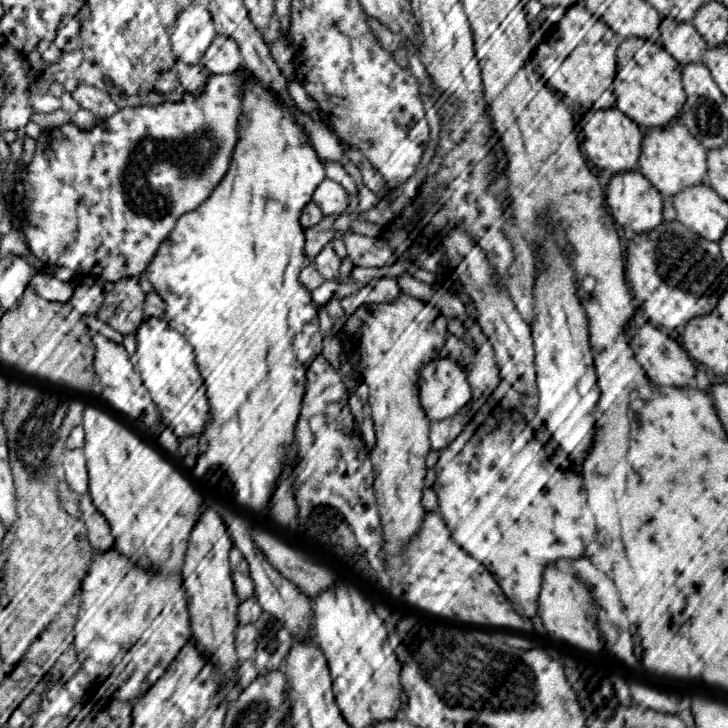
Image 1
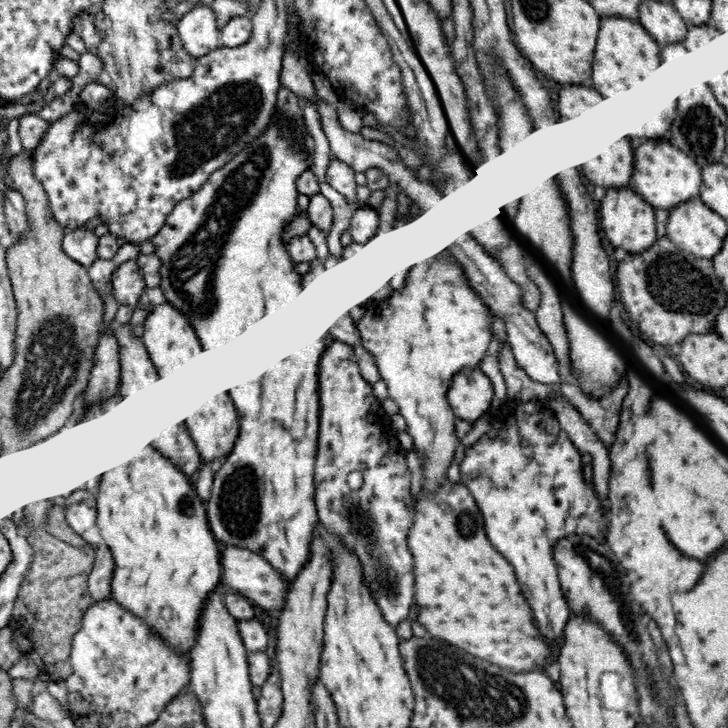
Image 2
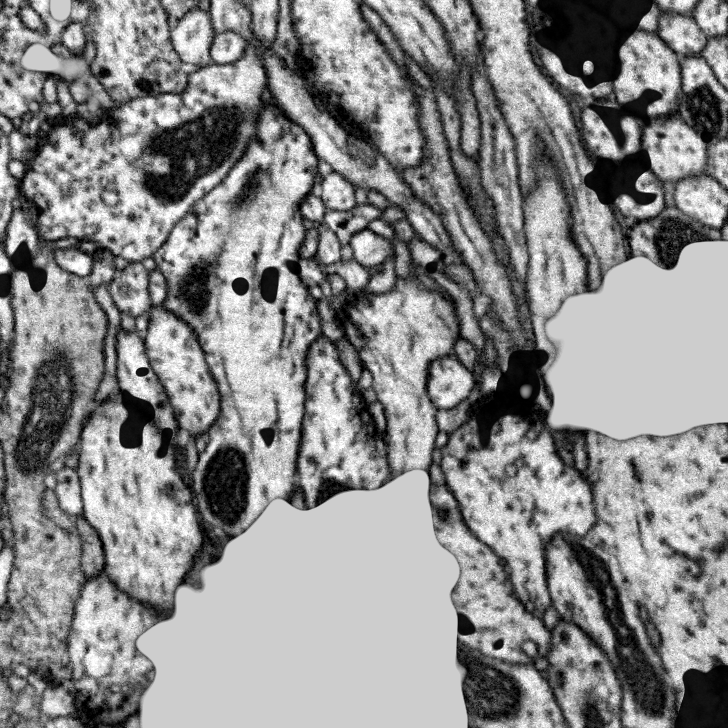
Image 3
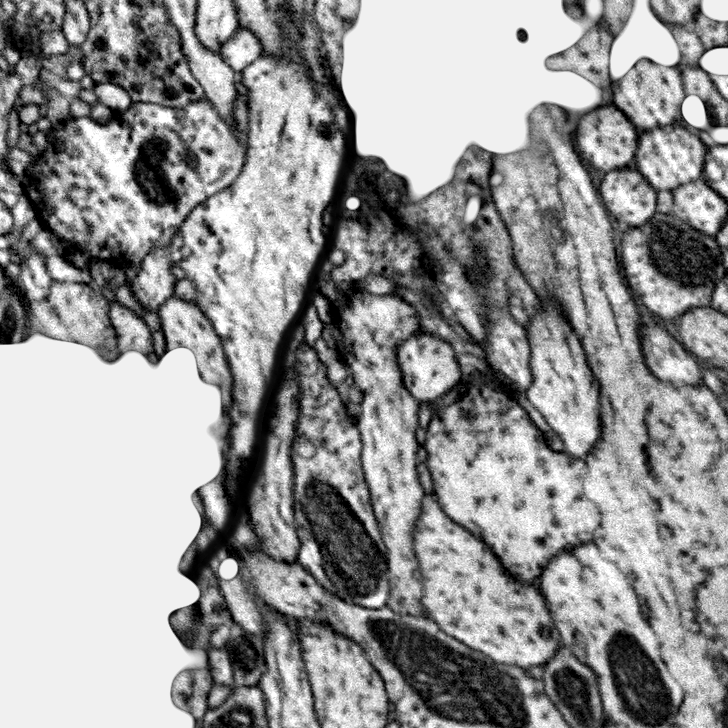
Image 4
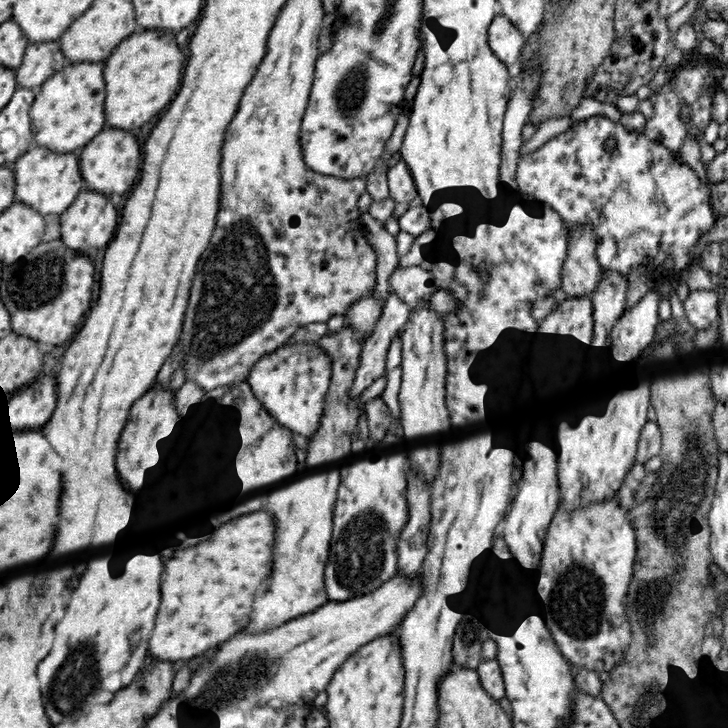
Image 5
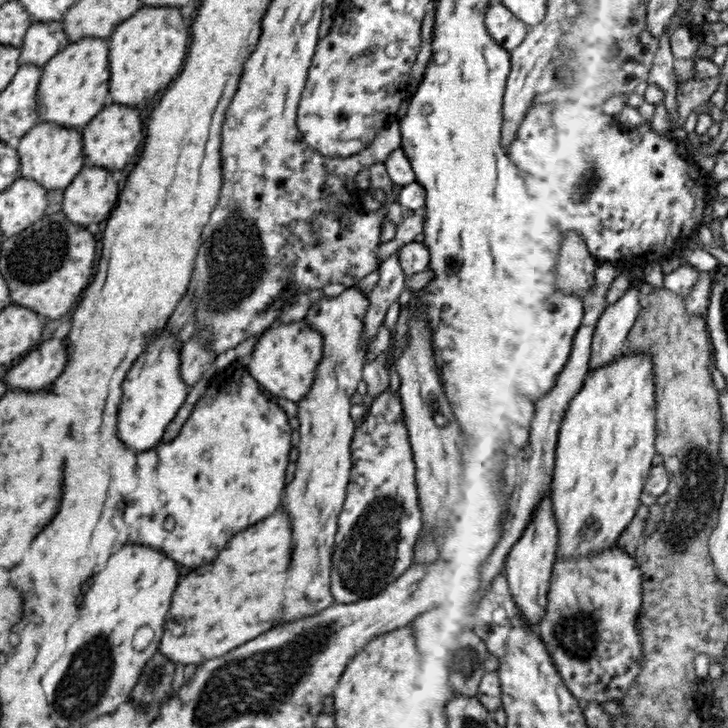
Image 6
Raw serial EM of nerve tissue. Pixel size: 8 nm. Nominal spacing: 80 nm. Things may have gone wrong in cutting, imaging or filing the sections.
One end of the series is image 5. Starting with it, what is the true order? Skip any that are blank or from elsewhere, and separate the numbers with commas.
5, 6, 4, 1, 3, 2

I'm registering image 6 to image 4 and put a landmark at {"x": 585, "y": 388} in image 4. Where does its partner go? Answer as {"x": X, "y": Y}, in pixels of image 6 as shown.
{"x": 136, "y": 382}

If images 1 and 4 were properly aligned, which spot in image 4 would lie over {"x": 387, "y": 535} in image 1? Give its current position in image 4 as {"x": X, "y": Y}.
{"x": 381, "y": 504}

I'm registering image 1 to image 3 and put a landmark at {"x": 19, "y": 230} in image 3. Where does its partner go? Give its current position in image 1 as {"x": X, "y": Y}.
{"x": 7, "y": 255}

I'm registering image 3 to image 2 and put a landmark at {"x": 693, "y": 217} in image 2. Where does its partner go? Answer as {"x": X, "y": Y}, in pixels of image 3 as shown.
{"x": 698, "y": 183}

